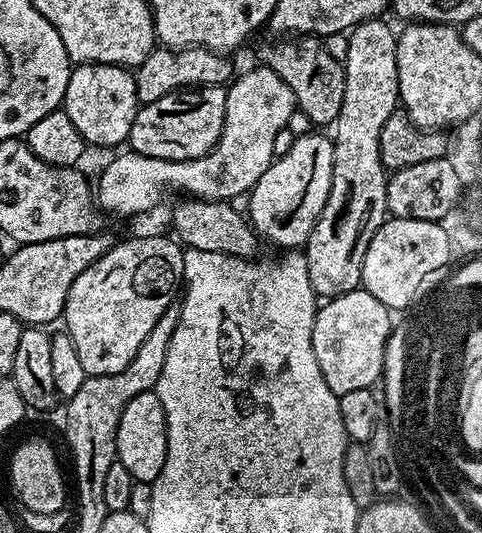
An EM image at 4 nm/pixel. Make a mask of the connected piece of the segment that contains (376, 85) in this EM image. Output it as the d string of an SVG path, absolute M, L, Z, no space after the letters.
M381 17L368 19L352 28L348 36L343 105L331 131L333 180L323 213L319 213L315 229L303 248L313 293L325 301L361 287L367 245L371 245L371 237L385 224L389 210L387 168L381 160L381 130L387 125L387 117L398 110L401 94L397 35L385 21Z

